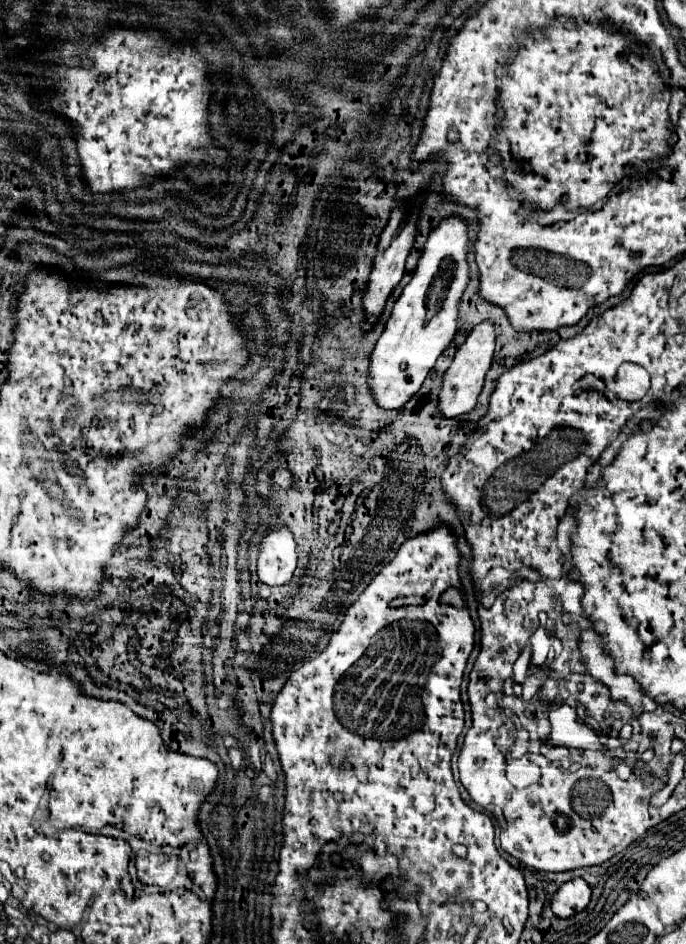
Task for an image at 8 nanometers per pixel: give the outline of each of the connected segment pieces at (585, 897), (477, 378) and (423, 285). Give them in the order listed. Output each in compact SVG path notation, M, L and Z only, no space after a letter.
M575 877L559 887L551 899L551 909L557 917L573 917L583 911L591 899L591 885L583 877Z
M483 321L467 335L465 343L457 349L451 367L445 371L443 389L439 393L439 409L443 411L443 415L459 417L463 413L469 413L477 405L477 397L481 395L485 375L493 361L493 353L495 353L495 325Z
M449 215L429 231L413 277L397 299L385 331L371 353L369 383L379 407L403 407L419 391L437 357L451 345L457 333L459 305L469 285L469 247L469 223L461 215Z

